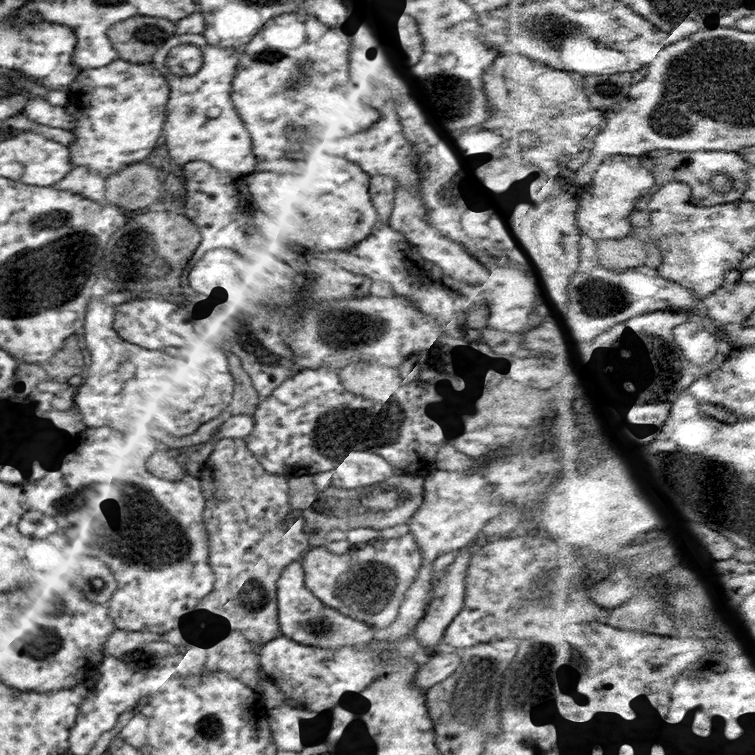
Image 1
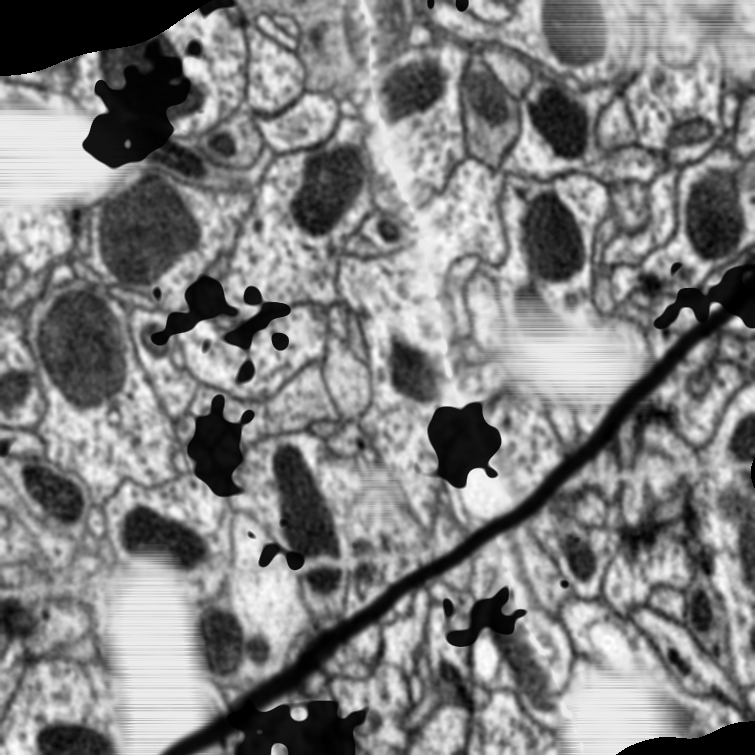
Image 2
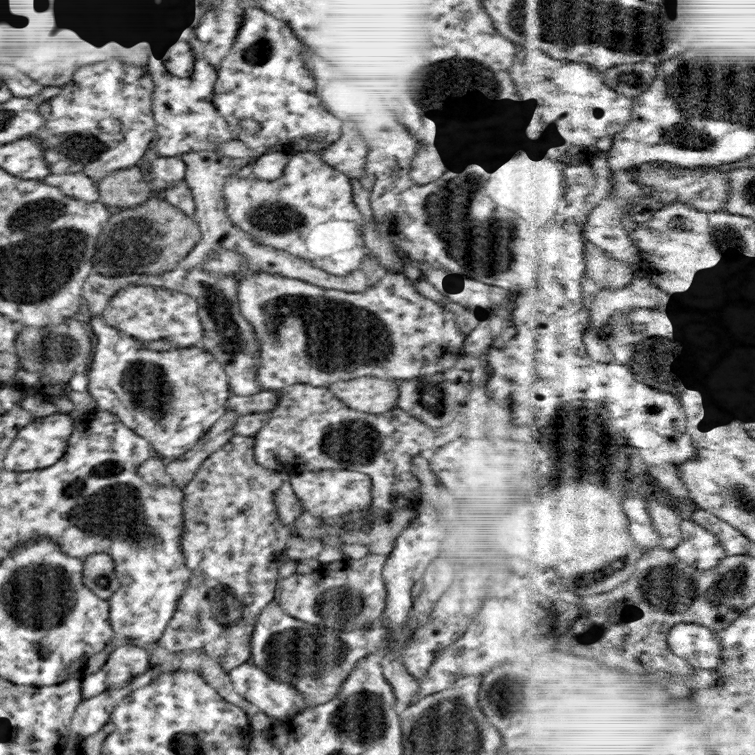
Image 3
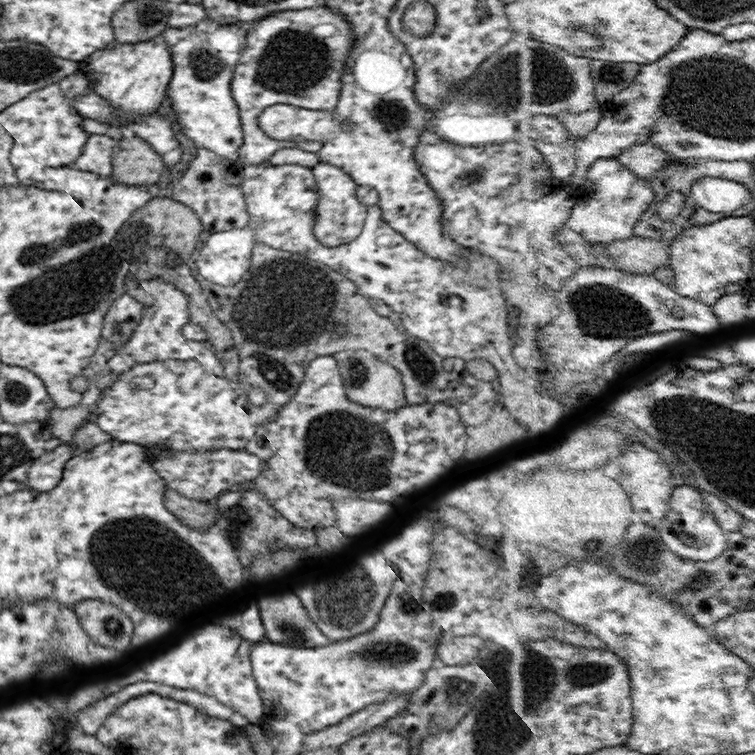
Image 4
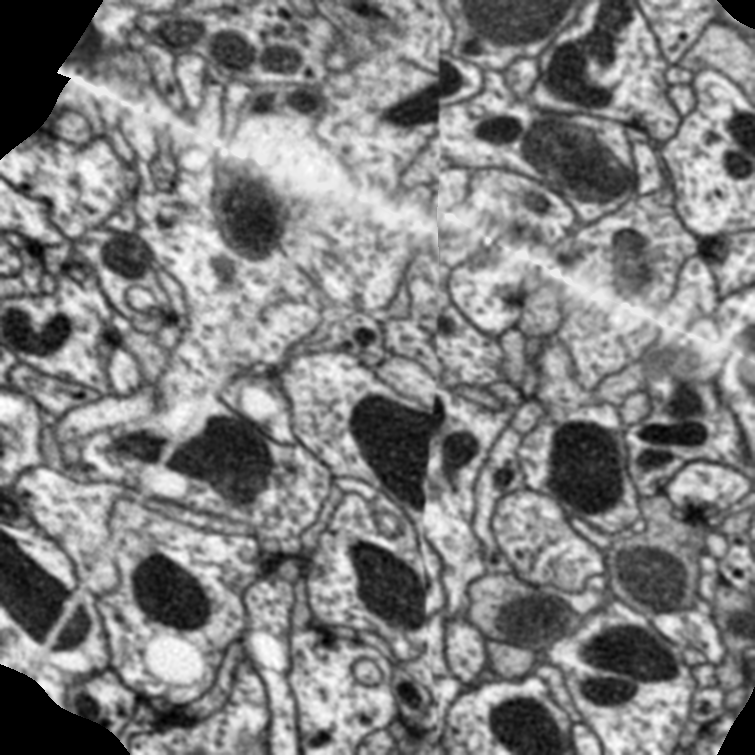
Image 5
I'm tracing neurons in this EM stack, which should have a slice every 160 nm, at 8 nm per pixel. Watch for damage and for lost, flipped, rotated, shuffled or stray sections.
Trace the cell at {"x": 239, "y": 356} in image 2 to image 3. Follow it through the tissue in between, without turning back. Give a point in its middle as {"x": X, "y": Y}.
{"x": 323, "y": 494}

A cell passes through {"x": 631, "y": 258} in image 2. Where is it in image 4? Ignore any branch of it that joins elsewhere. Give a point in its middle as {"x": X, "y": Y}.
{"x": 296, "y": 57}

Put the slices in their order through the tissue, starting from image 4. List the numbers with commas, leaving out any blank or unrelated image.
4, 1, 3, 5, 2

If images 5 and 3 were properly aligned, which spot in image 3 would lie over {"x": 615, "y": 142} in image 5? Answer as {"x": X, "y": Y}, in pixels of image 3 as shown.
{"x": 286, "y": 695}

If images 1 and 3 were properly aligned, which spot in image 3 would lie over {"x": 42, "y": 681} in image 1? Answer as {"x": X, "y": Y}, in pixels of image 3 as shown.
{"x": 42, "y": 682}

